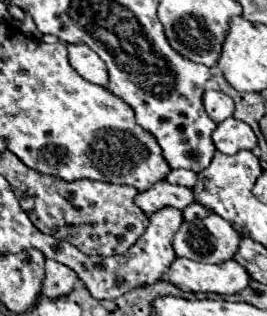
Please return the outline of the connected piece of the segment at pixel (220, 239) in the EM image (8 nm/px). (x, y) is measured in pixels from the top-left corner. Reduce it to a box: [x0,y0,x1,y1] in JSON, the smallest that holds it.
[174,214,240,264]

